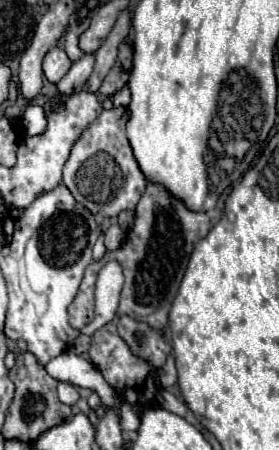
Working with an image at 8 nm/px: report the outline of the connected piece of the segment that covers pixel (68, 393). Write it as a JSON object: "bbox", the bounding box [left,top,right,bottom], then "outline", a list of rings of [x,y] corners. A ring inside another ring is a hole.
{"bbox":[58,383,80,405],"outline":[[[60,383],[60,385],[58,385],[58,399],[60,399],[62,403],[66,403],[66,405],[74,405],[74,403],[80,399],[80,395],[78,395],[78,389],[76,389],[74,385]]]}

